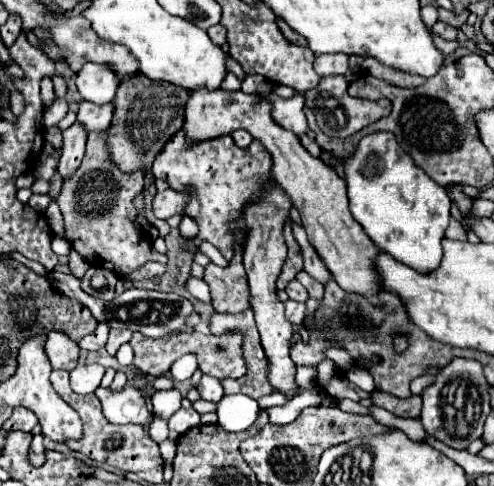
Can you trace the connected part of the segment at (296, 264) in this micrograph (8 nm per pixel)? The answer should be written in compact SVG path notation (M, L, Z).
M286 224L286 246L288 246L288 258L284 262L282 274L278 278L278 290L284 290L290 280L296 278L296 274L302 270L302 252L292 236L292 224Z

